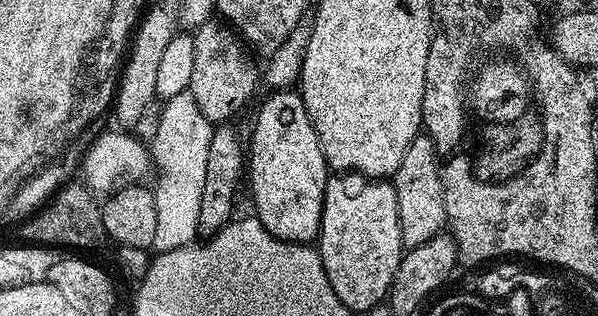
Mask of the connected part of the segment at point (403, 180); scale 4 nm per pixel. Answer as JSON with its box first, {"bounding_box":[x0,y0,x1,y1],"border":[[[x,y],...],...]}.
{"bounding_box":[392,132,447,247],"border":[[[419,132],[412,144],[408,144],[408,152],[404,152],[404,160],[400,160],[400,168],[396,168],[392,181],[396,192],[396,208],[400,212],[403,247],[424,244],[447,229],[444,188],[438,171],[438,153],[429,134]]]}

